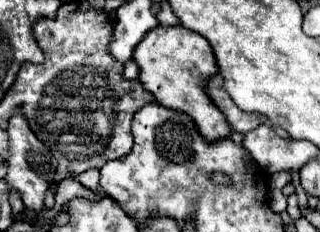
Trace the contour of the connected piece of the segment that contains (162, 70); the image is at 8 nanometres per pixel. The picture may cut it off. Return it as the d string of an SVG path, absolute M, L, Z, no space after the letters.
M183 25L155 27L135 47L133 59L141 67L139 79L143 89L153 93L159 105L193 117L193 123L197 125L197 129L201 129L205 141L221 141L233 135L233 129L229 127L225 115L215 107L215 103L205 91L207 81L219 73L213 49L205 37L185 29Z

